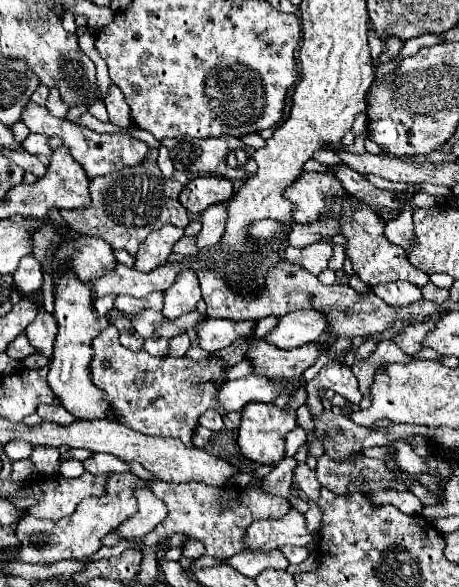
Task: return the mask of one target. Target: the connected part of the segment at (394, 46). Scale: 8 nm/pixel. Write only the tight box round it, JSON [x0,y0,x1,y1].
[374,38,402,64]

